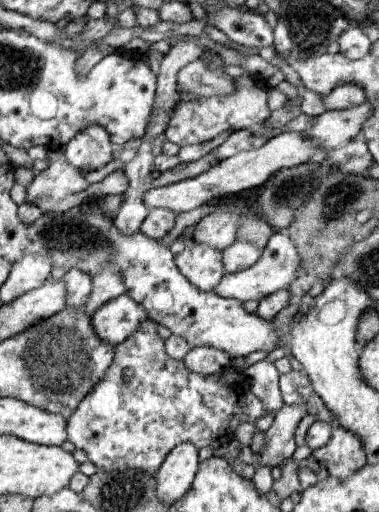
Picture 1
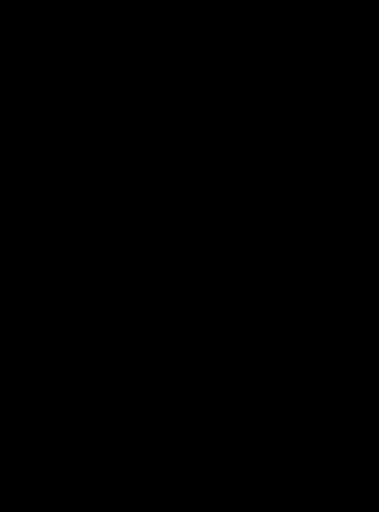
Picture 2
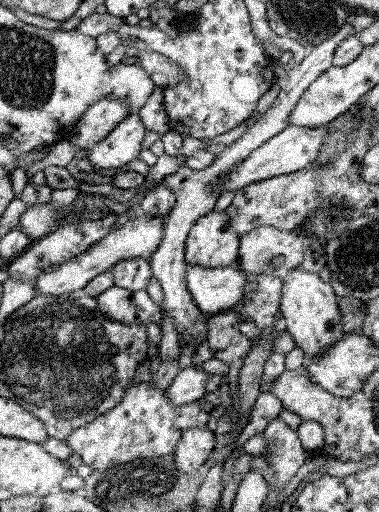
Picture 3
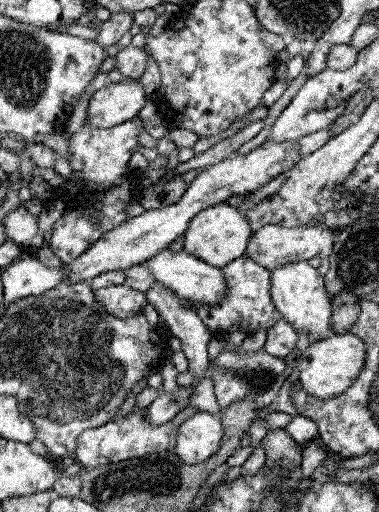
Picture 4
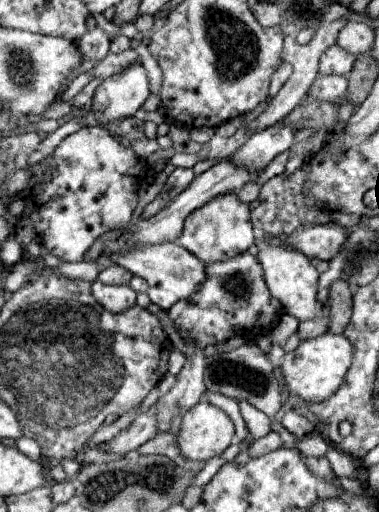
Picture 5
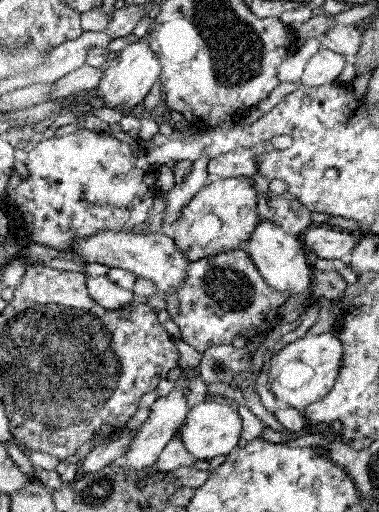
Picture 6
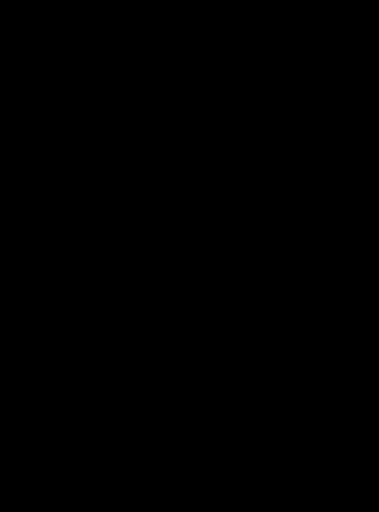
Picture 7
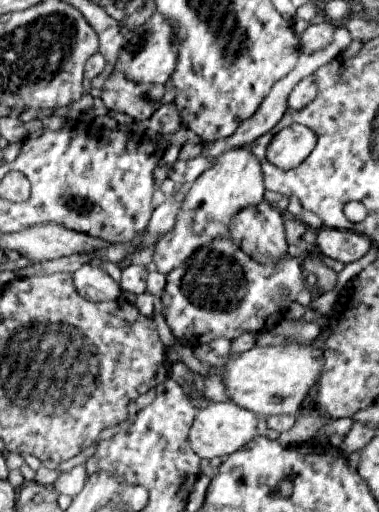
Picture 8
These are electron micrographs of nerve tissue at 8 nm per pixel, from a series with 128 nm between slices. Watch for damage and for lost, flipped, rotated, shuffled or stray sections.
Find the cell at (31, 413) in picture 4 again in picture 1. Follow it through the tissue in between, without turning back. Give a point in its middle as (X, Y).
(56, 364)

